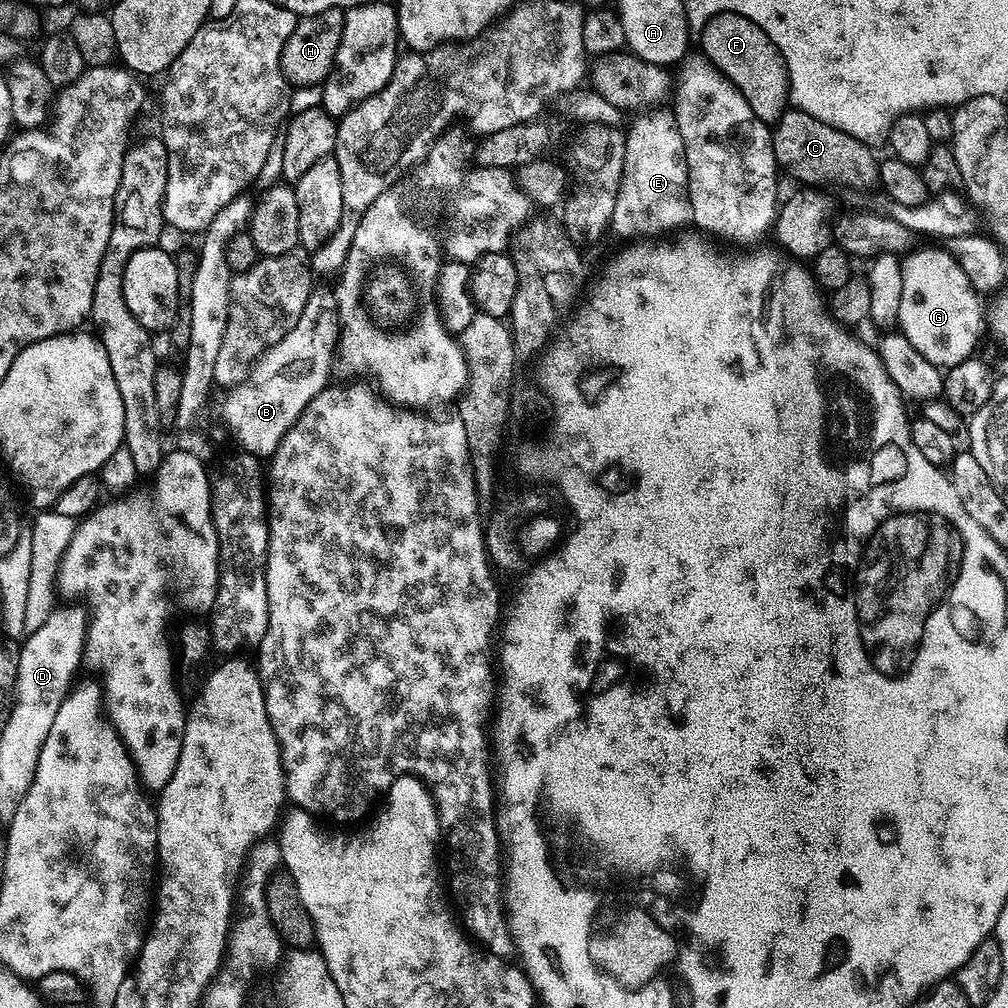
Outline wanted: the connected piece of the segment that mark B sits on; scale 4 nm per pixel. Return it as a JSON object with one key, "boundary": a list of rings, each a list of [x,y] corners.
{"boundary":[[[316,294],[311,295],[298,322],[274,346],[260,356],[260,361],[250,374],[227,396],[222,414],[237,442],[247,455],[267,459],[276,452],[278,445],[294,422],[303,414],[306,406],[329,385],[330,368],[336,356],[339,343],[339,319],[335,311],[328,307]]]}

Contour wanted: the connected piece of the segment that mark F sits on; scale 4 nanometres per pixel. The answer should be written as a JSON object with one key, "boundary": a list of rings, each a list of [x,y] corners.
{"boundary":[[[720,12],[712,16],[699,33],[701,53],[713,63],[735,88],[746,98],[750,108],[760,120],[776,123],[788,104],[788,71],[784,59],[774,42],[756,23],[737,12]]]}

